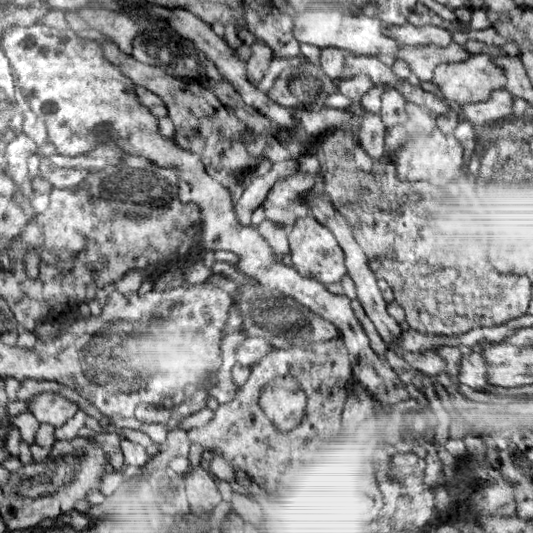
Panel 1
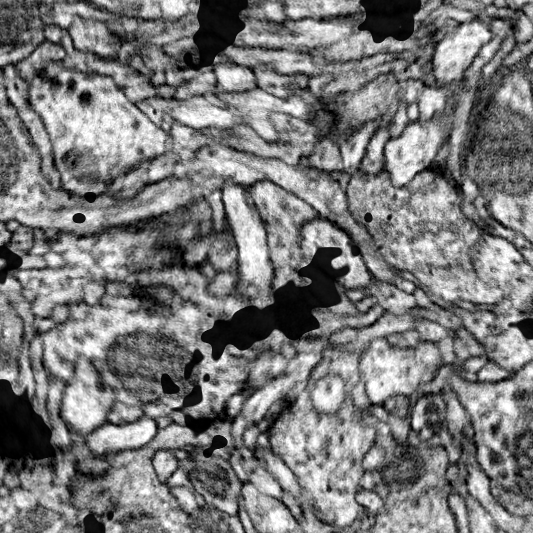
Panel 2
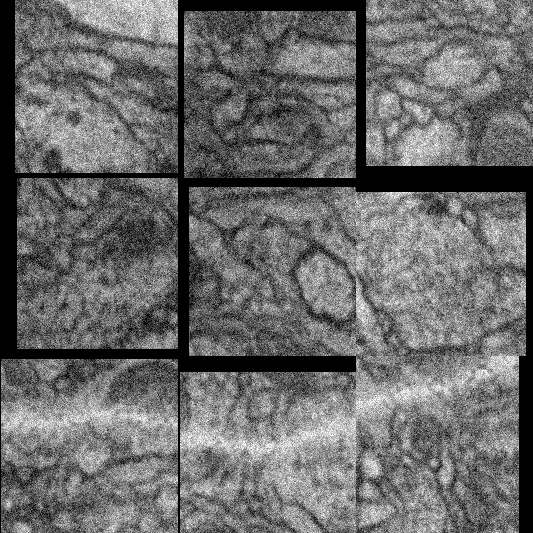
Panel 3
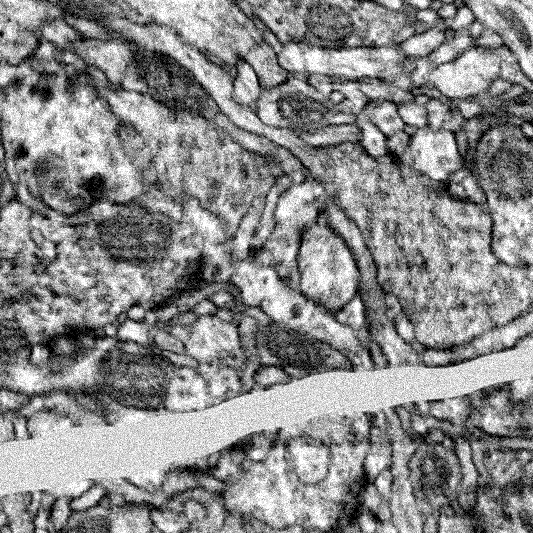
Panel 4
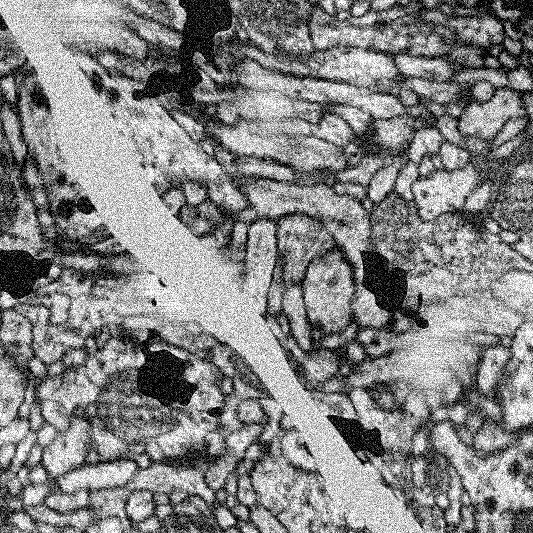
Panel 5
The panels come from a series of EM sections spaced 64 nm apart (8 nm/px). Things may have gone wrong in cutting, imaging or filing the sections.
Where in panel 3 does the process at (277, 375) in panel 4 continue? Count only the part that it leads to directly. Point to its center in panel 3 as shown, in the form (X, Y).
(263, 403)

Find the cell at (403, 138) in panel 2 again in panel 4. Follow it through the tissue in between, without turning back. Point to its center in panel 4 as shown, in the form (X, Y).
(434, 154)

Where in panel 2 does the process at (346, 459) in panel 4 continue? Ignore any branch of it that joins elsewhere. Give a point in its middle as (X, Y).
(327, 457)

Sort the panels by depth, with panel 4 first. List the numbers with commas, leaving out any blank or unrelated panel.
4, 1, 3, 5, 2

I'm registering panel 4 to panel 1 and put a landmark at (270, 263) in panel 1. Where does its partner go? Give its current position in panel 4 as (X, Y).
(276, 292)

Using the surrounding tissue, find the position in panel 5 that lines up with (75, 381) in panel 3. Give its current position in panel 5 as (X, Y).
(69, 369)

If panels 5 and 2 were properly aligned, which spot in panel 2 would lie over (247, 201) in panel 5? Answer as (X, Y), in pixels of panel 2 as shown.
(210, 170)

